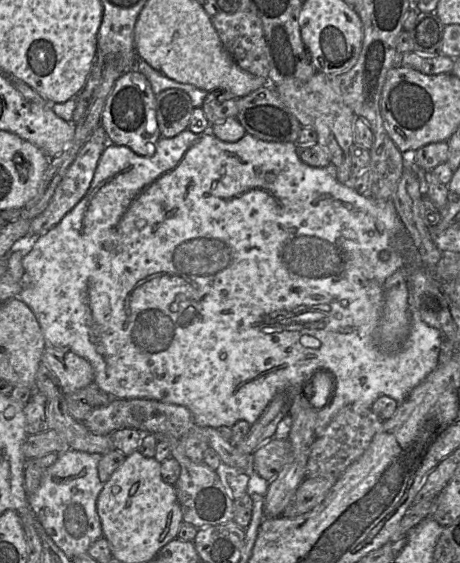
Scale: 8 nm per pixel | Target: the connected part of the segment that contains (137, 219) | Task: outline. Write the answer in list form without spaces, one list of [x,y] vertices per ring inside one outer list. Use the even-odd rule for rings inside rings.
[[[189,129],[173,138],[161,137],[156,144],[156,153],[152,157],[143,157],[136,154],[128,147],[107,143],[100,157],[92,183],[85,196],[58,225],[40,236],[33,236],[35,237],[34,240],[29,247],[24,250],[22,260],[25,270],[24,278],[22,280],[22,289],[17,297],[28,305],[35,314],[47,345],[55,348],[69,348],[77,355],[85,358],[94,370],[94,383],[113,398],[145,398],[164,403],[182,405],[189,409],[194,422],[198,426],[210,426],[213,428],[219,428],[221,426],[232,427],[240,420],[245,420],[252,425],[259,419],[268,404],[278,393],[284,392],[289,396],[291,407],[292,401],[303,393],[304,387],[310,386],[313,376],[318,371],[327,371],[330,373],[333,378],[333,392],[330,401],[324,407],[317,408],[318,414],[314,430],[316,437],[320,437],[338,412],[348,405],[362,404],[371,407],[381,396],[391,397],[398,403],[403,402],[410,392],[438,367],[440,348],[444,339],[444,335],[440,330],[426,324],[421,319],[418,312],[412,311],[410,333],[403,347],[396,352],[385,352],[378,345],[378,330],[385,302],[384,284],[388,277],[403,268],[403,259],[396,249],[394,249],[394,241],[396,241],[399,235],[406,234],[406,227],[399,217],[392,201],[379,201],[371,196],[359,194],[351,185],[341,184],[336,178],[336,168],[332,163],[324,168],[305,164],[299,158],[297,148],[298,144],[294,142],[265,141],[248,133],[237,142],[224,142],[218,139],[212,132],[194,133]],[[383,251],[390,252],[390,259],[388,261],[382,261],[380,259],[380,254]]]

